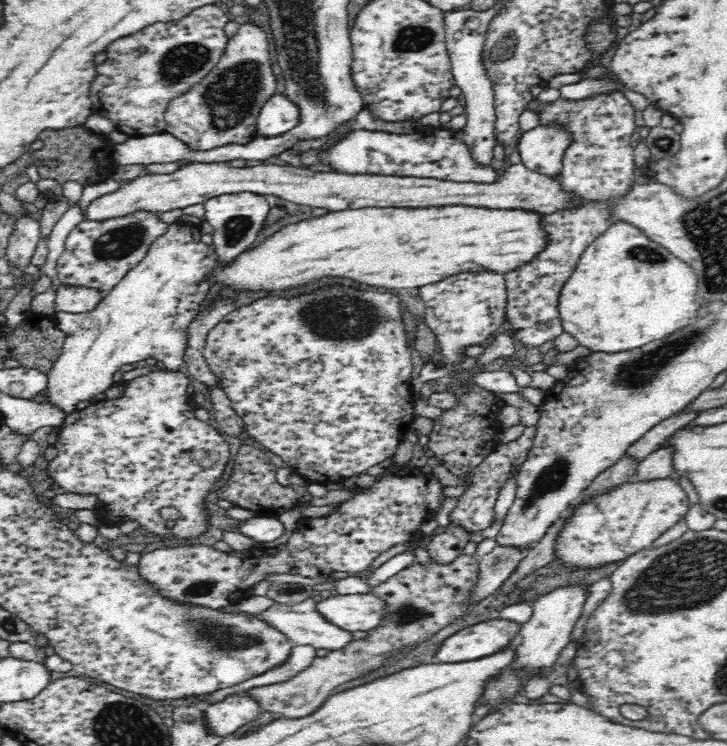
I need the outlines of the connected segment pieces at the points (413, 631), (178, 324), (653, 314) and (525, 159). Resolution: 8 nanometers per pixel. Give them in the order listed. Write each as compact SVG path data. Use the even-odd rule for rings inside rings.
M464 554L448 566L435 562L420 566L414 562L410 568L404 568L400 574L371 588L372 593L386 599L388 603L386 618L380 628L370 630L365 638L354 640L344 650L334 650L326 656L316 657L306 670L294 678L256 688L248 694L258 699L263 711L280 713L281 717L290 719L309 717L326 702L326 698L332 696L334 688L363 676L366 671L371 672L392 651L404 645L419 644L440 628L468 614L470 589L477 583L478 571L478 558Z
M170 222L166 232L158 235L158 238L149 244L144 258L130 269L116 286L103 294L94 310L84 314L55 313L53 320L65 334L65 339L58 362L47 373L48 400L70 414L76 410L76 404L80 401L97 399L110 386L114 386L112 377L123 364L134 364L149 357L162 361L165 369L178 372L185 351L184 332L197 313L198 304L213 287L209 278L213 277L218 264L219 260L212 244L208 245L194 238L194 231L186 227L186 224Z
M626 222L610 224L608 230L582 253L574 272L560 291L557 309L566 333L593 353L621 353L640 348L688 326L702 315L705 302L698 294L698 277L693 267L651 241L641 230Z
M539 124L519 136L517 153L528 170L547 175L560 174L562 155L570 142L572 138L568 132Z

